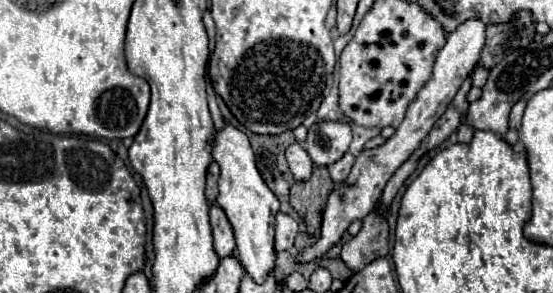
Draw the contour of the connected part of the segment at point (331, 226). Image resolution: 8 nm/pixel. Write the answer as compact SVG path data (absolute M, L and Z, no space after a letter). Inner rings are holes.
M473 17L473 19L463 21L455 31L449 33L449 39L447 39L445 47L439 51L439 55L435 59L435 69L433 69L431 79L417 93L417 99L409 105L401 125L395 129L395 133L383 145L379 145L375 149L361 151L361 155L357 157L357 161L355 161L355 165L353 165L353 169L349 173L349 177L339 187L335 187L331 191L329 201L327 201L325 211L323 211L321 239L319 239L319 243L315 243L313 247L303 251L299 255L299 261L311 261L311 259L321 257L327 249L331 249L341 239L341 235L347 231L351 221L363 219L367 213L371 213L373 205L377 203L379 195L383 193L385 183L411 157L411 153L421 145L421 141L427 137L427 133L435 125L435 121L443 115L447 105L453 101L459 85L465 81L465 77L477 65L481 49L485 45L485 29L487 29L487 25L481 19Z

